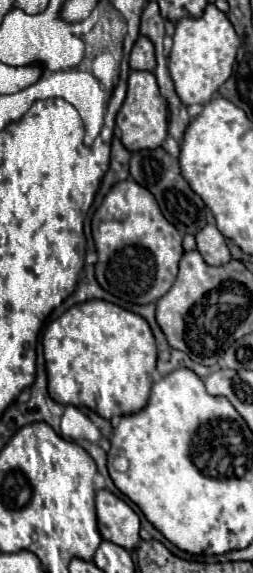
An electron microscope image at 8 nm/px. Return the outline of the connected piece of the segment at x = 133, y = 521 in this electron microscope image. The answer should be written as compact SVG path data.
M109 490L97 492L97 522L103 540L125 550L139 546L139 516Z

